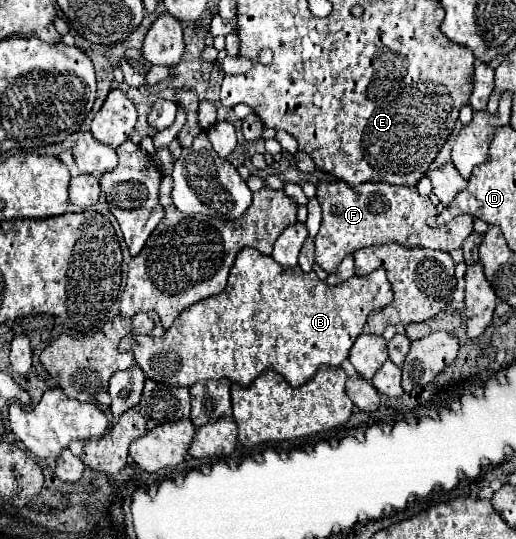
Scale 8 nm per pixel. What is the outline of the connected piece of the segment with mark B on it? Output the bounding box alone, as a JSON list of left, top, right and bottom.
[131,247,393,387]

